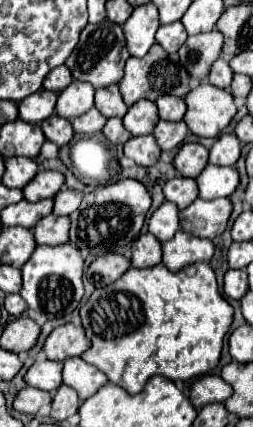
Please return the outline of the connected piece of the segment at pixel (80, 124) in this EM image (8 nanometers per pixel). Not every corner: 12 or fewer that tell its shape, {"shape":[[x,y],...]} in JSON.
{"shape":[[97,108],[73,120],[77,134],[101,132],[107,118]]}

